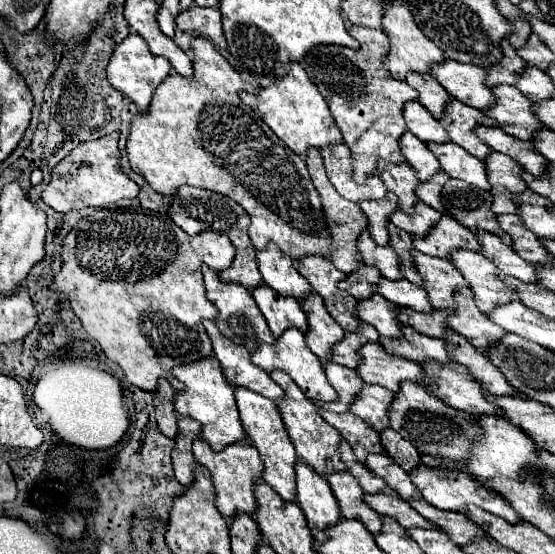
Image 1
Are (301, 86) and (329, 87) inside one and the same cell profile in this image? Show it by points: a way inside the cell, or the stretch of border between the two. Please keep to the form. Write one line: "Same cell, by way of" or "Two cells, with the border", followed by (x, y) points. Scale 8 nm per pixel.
Two cells, with the border (300, 63), (302, 68), (308, 73), (310, 80), (317, 86), (320, 94), (326, 99), (330, 112), (339, 126), (344, 143)

